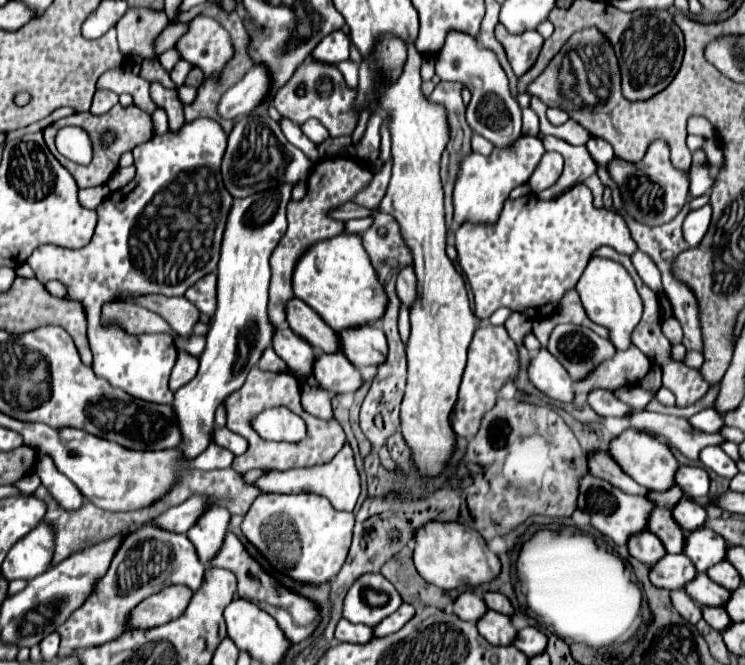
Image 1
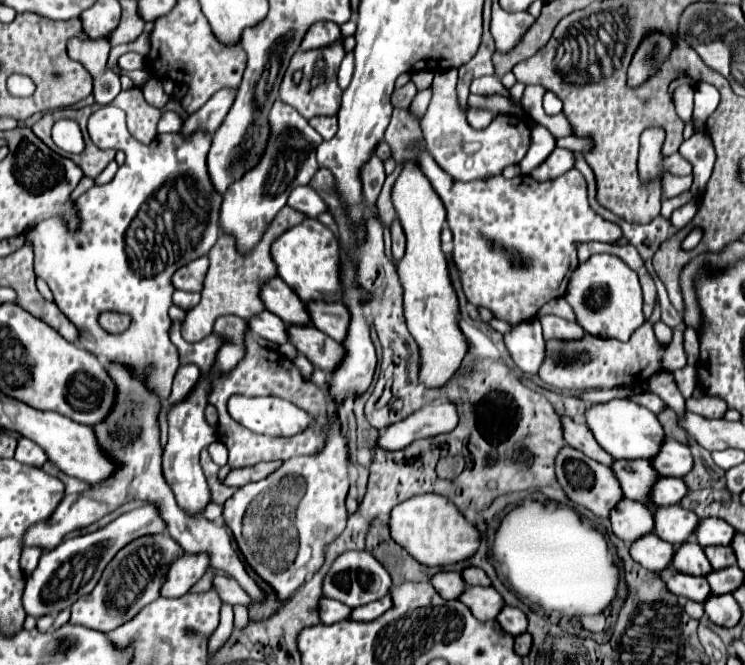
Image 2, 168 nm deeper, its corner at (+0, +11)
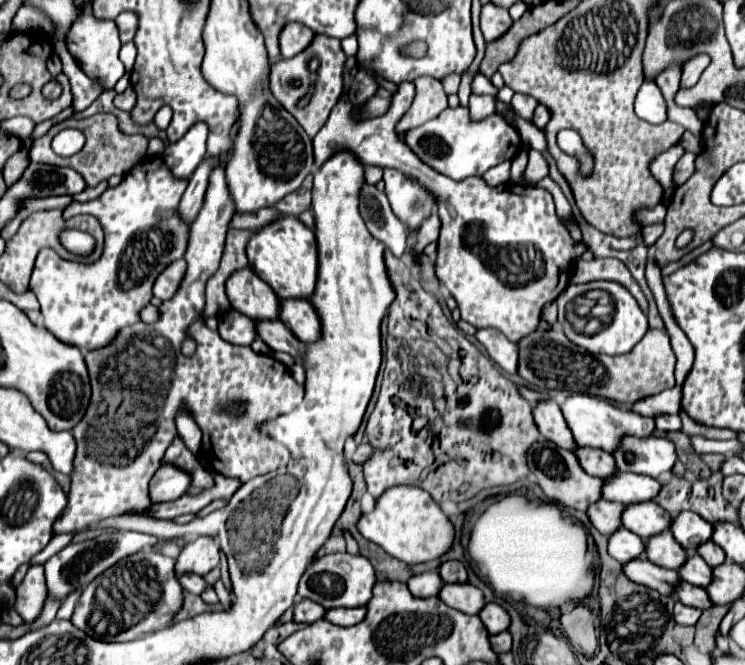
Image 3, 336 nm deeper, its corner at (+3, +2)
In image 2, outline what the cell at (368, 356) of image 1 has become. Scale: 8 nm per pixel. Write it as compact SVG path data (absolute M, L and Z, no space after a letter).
M310 301L308 313L312 319L312 325L320 329L322 333L330 335L334 341L346 339L346 329L350 327L350 309L346 303L324 303L324 301Z

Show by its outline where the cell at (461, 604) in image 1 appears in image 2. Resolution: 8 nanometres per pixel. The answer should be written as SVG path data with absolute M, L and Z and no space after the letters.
M454 571L436 573L432 577L432 585L444 599L458 599L466 591L466 583L464 583L462 575L454 573Z

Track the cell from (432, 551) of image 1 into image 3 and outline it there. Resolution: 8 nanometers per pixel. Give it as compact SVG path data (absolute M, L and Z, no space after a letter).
M395 486L393 490L385 490L383 496L377 498L375 508L359 516L357 530L365 540L375 542L387 554L407 564L435 560L453 544L453 524L441 512L439 504L417 486Z

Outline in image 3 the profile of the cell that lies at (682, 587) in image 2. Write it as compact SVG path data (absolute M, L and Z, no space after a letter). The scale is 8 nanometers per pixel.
M641 558L625 562L623 574L627 574L627 578L631 578L633 582L659 590L661 594L673 594L673 586L679 582L679 574L675 570L663 570L661 566L655 566L653 562Z

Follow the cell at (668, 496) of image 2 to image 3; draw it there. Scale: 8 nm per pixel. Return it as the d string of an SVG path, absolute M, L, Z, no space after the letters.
M615 472L611 478L603 480L603 498L621 504L653 500L659 490L661 484L655 478L647 478L643 474Z

